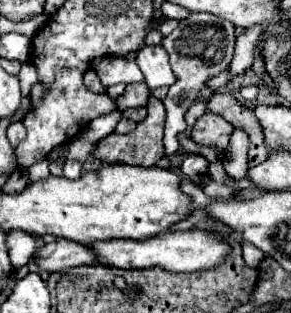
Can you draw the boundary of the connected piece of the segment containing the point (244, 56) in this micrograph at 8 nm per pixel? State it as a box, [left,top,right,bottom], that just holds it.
[229,27,263,75]

